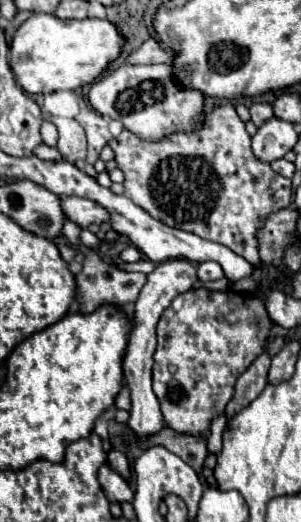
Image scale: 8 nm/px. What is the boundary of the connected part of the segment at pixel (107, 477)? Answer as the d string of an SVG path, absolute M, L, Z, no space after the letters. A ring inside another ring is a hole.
M101 465L99 483L101 483L109 503L121 503L121 501L131 501L133 499L131 485L121 475L117 475L109 465Z

